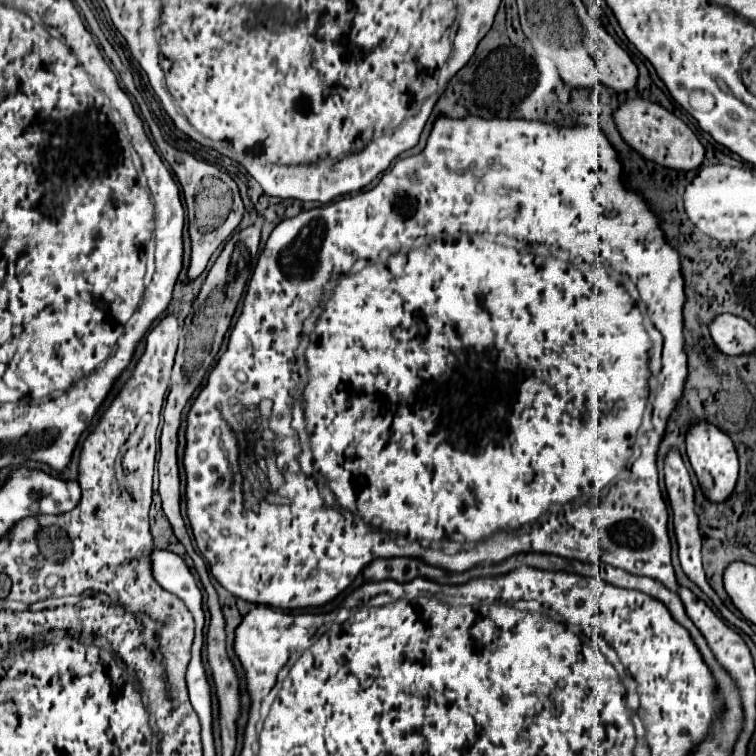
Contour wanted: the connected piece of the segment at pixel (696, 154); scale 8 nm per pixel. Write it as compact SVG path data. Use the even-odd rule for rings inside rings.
M640 97L626 99L612 113L612 119L614 119L614 125L620 133L620 137L632 149L636 149L644 159L654 161L662 167L690 171L690 169L698 169L706 157L706 149L698 141L694 131L676 115L672 115L670 111L660 107L658 103L652 103L652 101L646 101Z

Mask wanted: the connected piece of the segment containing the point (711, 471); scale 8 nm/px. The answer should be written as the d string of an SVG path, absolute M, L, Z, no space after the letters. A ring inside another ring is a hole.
M696 421L686 431L686 451L692 463L692 469L698 475L700 487L704 495L716 503L730 497L730 491L734 489L736 477L738 477L738 455L736 449L726 433L722 433L714 423L708 421Z

